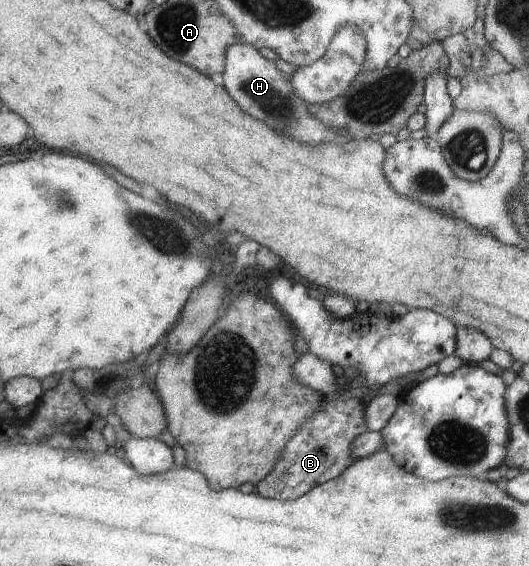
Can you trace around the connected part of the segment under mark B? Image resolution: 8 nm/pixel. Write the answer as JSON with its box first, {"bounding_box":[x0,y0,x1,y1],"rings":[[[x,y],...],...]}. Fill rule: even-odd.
{"bounding_box":[256,399,365,500],"rings":[[[325,399],[323,405],[295,432],[287,442],[274,469],[256,485],[256,494],[275,500],[293,500],[315,485],[337,476],[354,459],[348,451],[349,443],[363,431],[365,405],[362,399],[344,401]]]}

